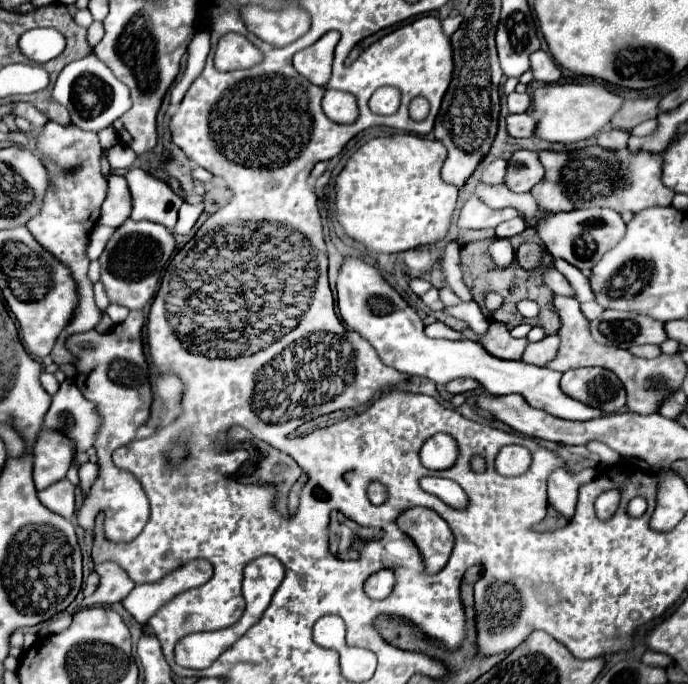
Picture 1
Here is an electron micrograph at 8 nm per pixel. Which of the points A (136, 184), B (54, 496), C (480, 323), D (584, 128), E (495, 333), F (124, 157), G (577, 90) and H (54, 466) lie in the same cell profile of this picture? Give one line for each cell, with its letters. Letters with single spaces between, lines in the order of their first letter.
A
B
C
D G
E
F
H

